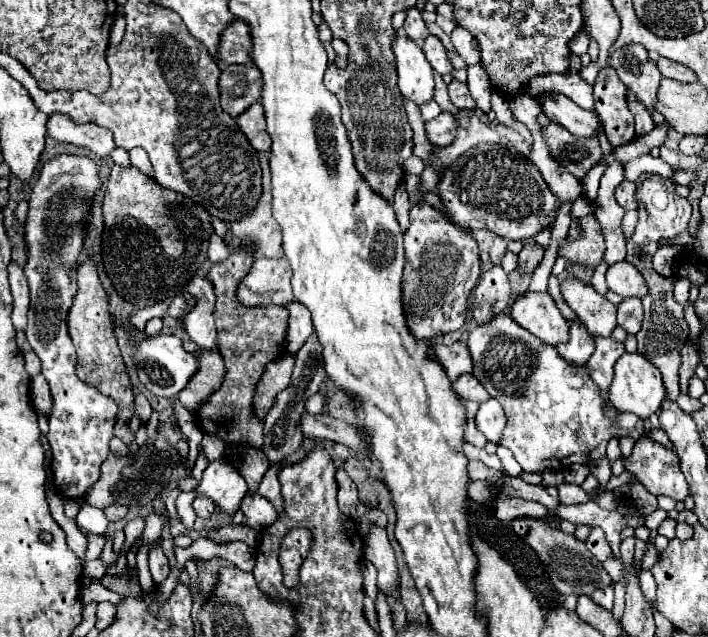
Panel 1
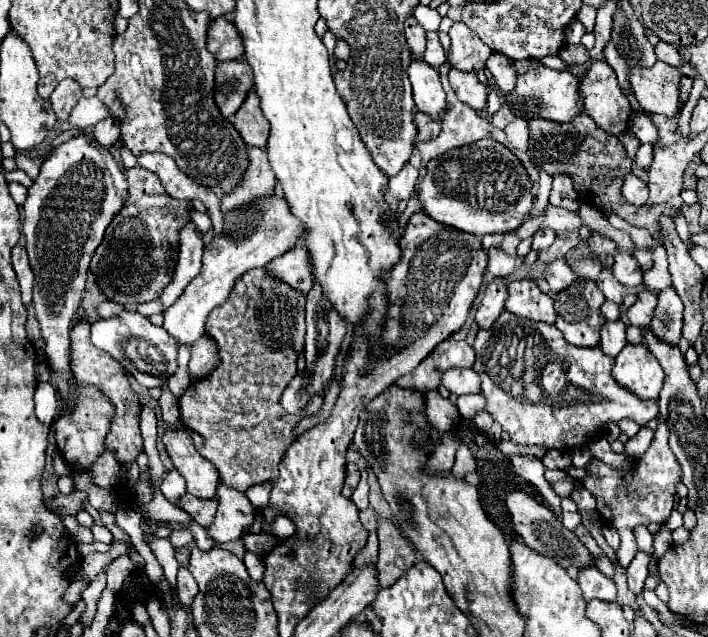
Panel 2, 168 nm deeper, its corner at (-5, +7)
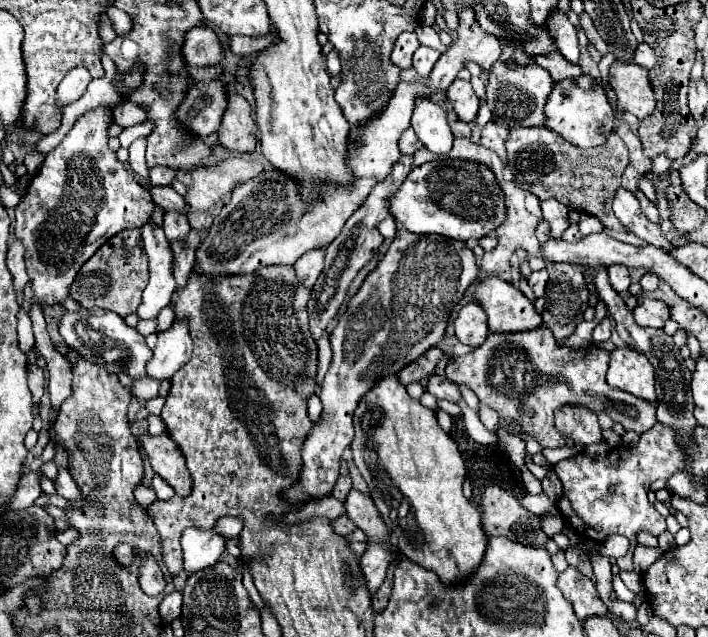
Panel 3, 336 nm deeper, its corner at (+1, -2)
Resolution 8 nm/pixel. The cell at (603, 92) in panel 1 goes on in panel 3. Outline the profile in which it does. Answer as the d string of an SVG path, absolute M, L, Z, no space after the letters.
M582 74L580 78L566 78L556 84L550 102L546 102L546 126L578 148L594 148L608 140L614 126L614 110L598 80Z

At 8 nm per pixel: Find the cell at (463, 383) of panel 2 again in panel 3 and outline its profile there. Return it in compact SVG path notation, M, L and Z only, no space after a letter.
M432 376L428 380L428 392L434 394L436 398L446 398L450 402L458 402L462 398L458 384L446 380L444 376Z

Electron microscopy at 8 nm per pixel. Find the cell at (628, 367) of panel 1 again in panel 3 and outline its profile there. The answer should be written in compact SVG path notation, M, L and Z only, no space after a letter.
M616 348L612 352L608 384L618 390L626 390L638 398L644 398L650 404L656 402L654 368L648 358L644 354L638 354L636 350Z

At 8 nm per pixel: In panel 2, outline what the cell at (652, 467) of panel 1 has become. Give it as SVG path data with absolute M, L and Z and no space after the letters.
M658 417L658 429L654 431L654 439L650 447L628 469L619 470L612 465L602 463L600 459L590 459L584 471L588 475L580 481L596 497L598 515L602 517L602 521L612 523L614 529L620 533L622 545L616 553L620 565L628 567L634 555L638 553L634 527L648 523L662 525L668 521L674 507L674 485L680 481L680 465L668 447L668 427L664 425L664 419Z

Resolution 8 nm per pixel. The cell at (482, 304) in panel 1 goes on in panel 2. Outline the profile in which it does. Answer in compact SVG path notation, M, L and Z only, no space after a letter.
M494 279L486 291L484 291L484 297L478 305L478 311L474 315L474 321L480 329L488 329L496 319L498 315L504 311L504 303L506 303L506 281L504 279Z

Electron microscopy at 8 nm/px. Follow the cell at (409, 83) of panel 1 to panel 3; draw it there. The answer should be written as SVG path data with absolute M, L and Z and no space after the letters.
M430 96L414 98L412 128L422 144L436 154L446 154L452 148L452 132L446 122L446 112L430 100Z

